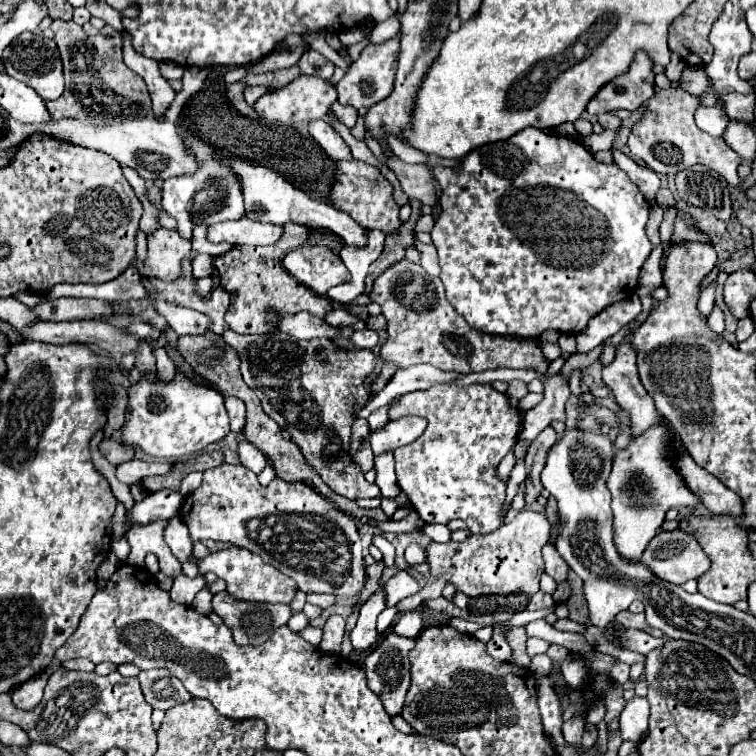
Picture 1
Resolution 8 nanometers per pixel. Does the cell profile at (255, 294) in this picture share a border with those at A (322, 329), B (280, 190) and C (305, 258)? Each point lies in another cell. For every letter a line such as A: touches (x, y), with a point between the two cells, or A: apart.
A: touches (296, 312)
B: touches (297, 223)
C: touches (294, 276)

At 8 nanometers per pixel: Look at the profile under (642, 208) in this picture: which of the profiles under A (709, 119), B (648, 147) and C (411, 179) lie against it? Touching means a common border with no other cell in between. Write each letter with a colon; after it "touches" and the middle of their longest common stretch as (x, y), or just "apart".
A: apart
B: apart
C: touches (436, 185)

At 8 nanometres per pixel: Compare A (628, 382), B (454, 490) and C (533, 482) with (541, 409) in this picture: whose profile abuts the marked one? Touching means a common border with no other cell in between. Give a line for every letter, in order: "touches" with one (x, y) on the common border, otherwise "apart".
A: apart
B: touches (520, 426)
C: touches (537, 433)

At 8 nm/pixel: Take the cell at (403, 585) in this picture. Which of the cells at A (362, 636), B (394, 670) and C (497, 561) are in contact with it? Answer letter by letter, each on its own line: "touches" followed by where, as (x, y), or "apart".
A: touches (385, 594)
B: apart
C: touches (408, 596)

